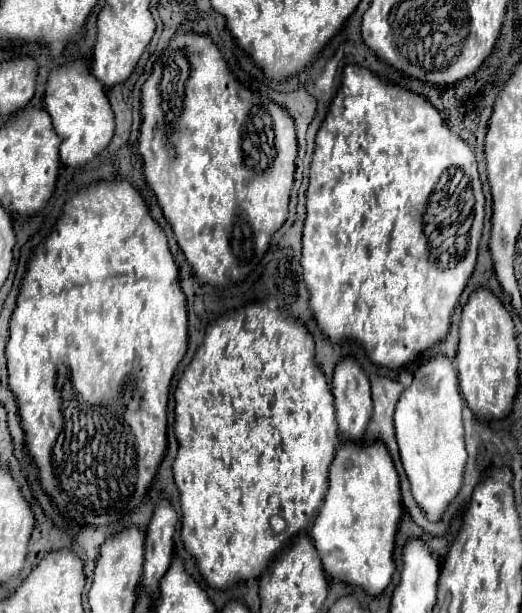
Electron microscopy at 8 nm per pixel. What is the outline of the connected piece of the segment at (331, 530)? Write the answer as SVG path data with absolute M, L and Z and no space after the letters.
M347 442L337 450L329 482L327 498L311 530L323 570L333 580L359 586L369 596L379 596L395 572L393 550L403 514L393 460L381 442Z

